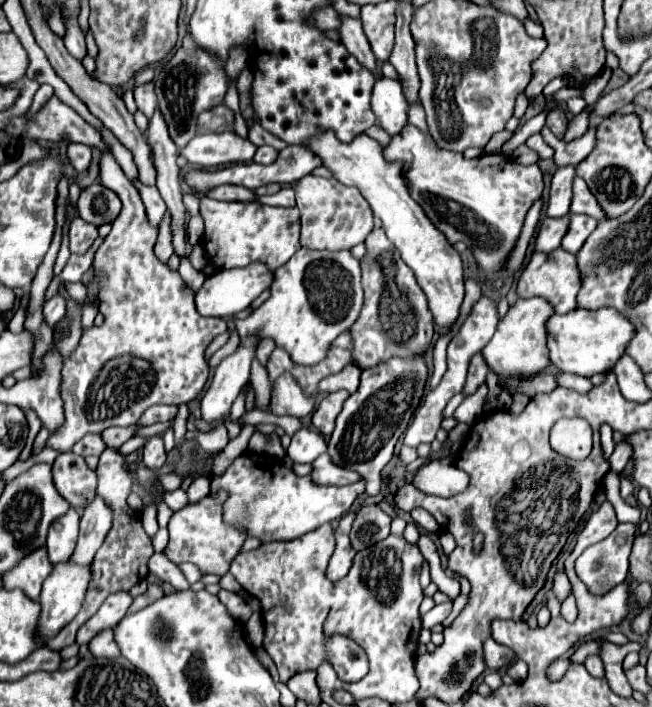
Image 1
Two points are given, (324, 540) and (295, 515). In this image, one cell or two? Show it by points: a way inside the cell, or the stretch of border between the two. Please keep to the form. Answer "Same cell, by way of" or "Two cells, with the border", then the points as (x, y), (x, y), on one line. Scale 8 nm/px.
Two cells, with the border (262, 543), (294, 540), (294, 538), (299, 538), (312, 530), (318, 529), (322, 524), (331, 523)

